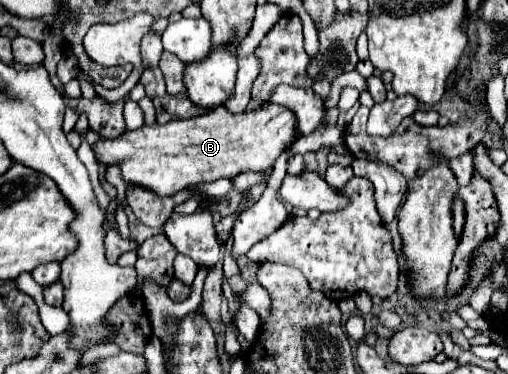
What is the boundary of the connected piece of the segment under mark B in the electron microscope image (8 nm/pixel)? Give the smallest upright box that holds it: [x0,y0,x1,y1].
[94,104,296,196]

